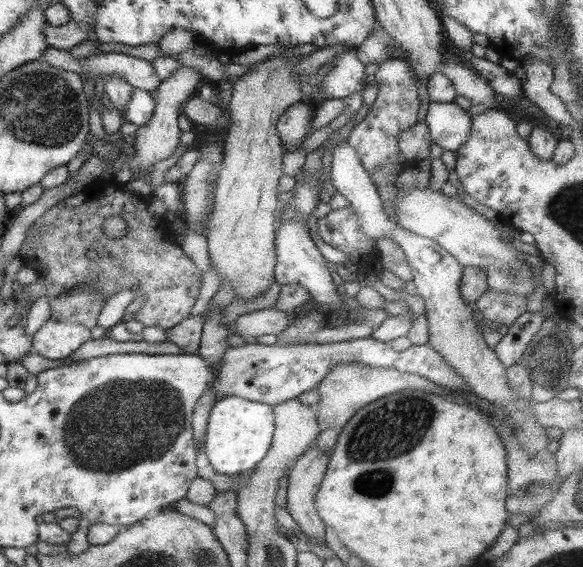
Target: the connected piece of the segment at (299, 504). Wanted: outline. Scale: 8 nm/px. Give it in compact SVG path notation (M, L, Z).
M313 446L298 457L287 471L288 487L286 489L286 504L284 507L298 525L298 529L303 533L303 536L310 537L312 545L326 543L324 539L325 525L322 519L318 517L318 513L316 513L314 498L316 498L316 492L318 492L319 486L322 484L328 459L328 454L322 453L320 448Z

